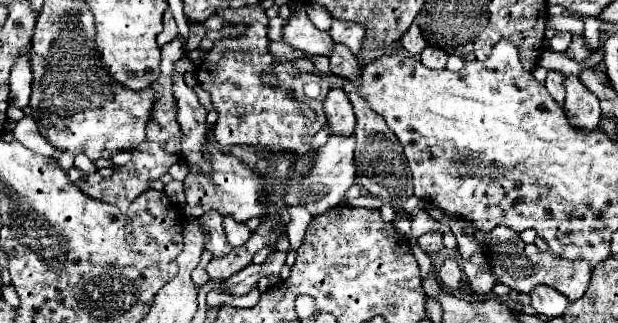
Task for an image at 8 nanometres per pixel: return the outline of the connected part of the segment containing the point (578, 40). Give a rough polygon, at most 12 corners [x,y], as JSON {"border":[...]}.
{"border":[[572,35],[566,55],[576,63],[590,59],[594,53],[584,35]]}

